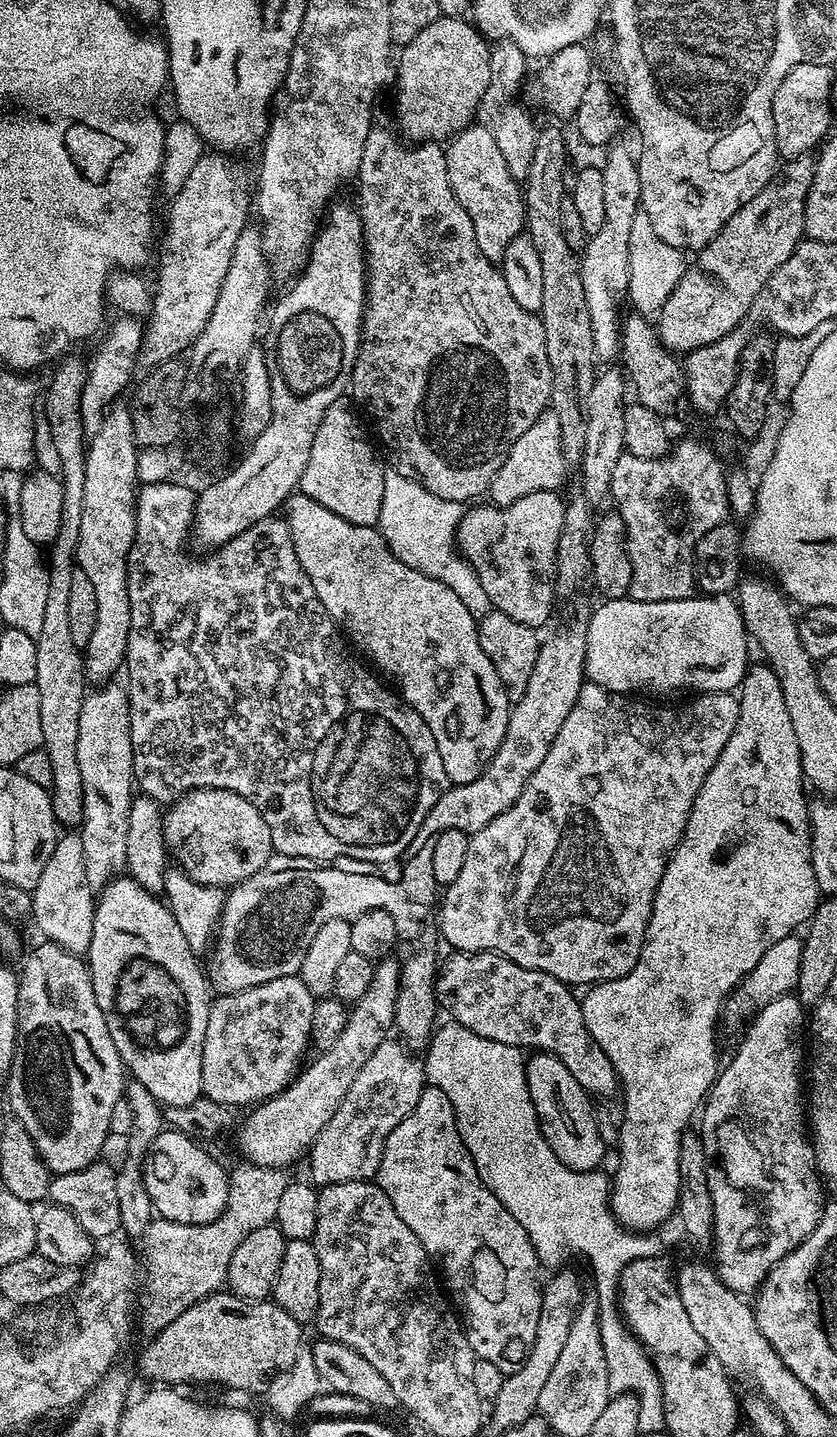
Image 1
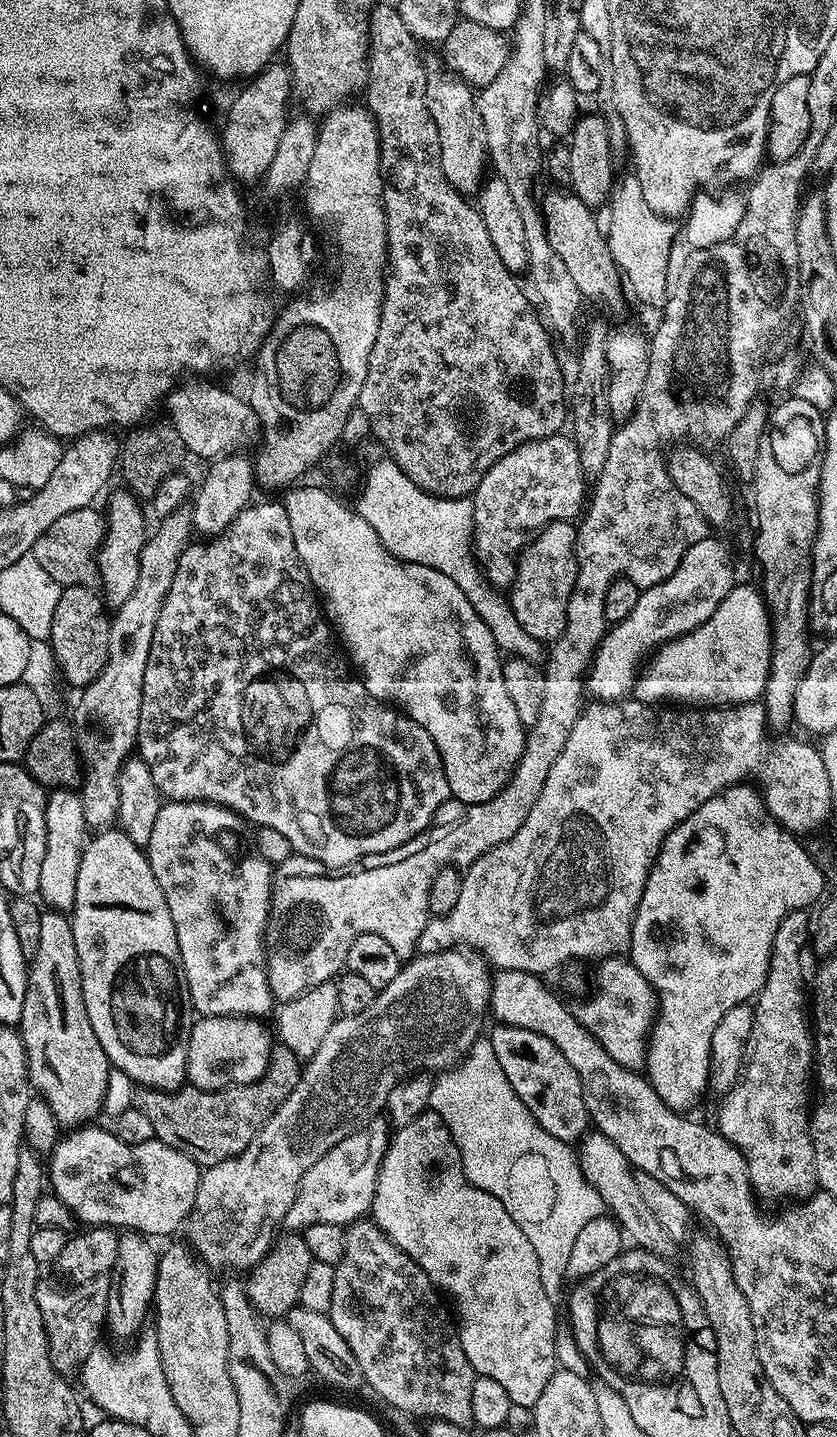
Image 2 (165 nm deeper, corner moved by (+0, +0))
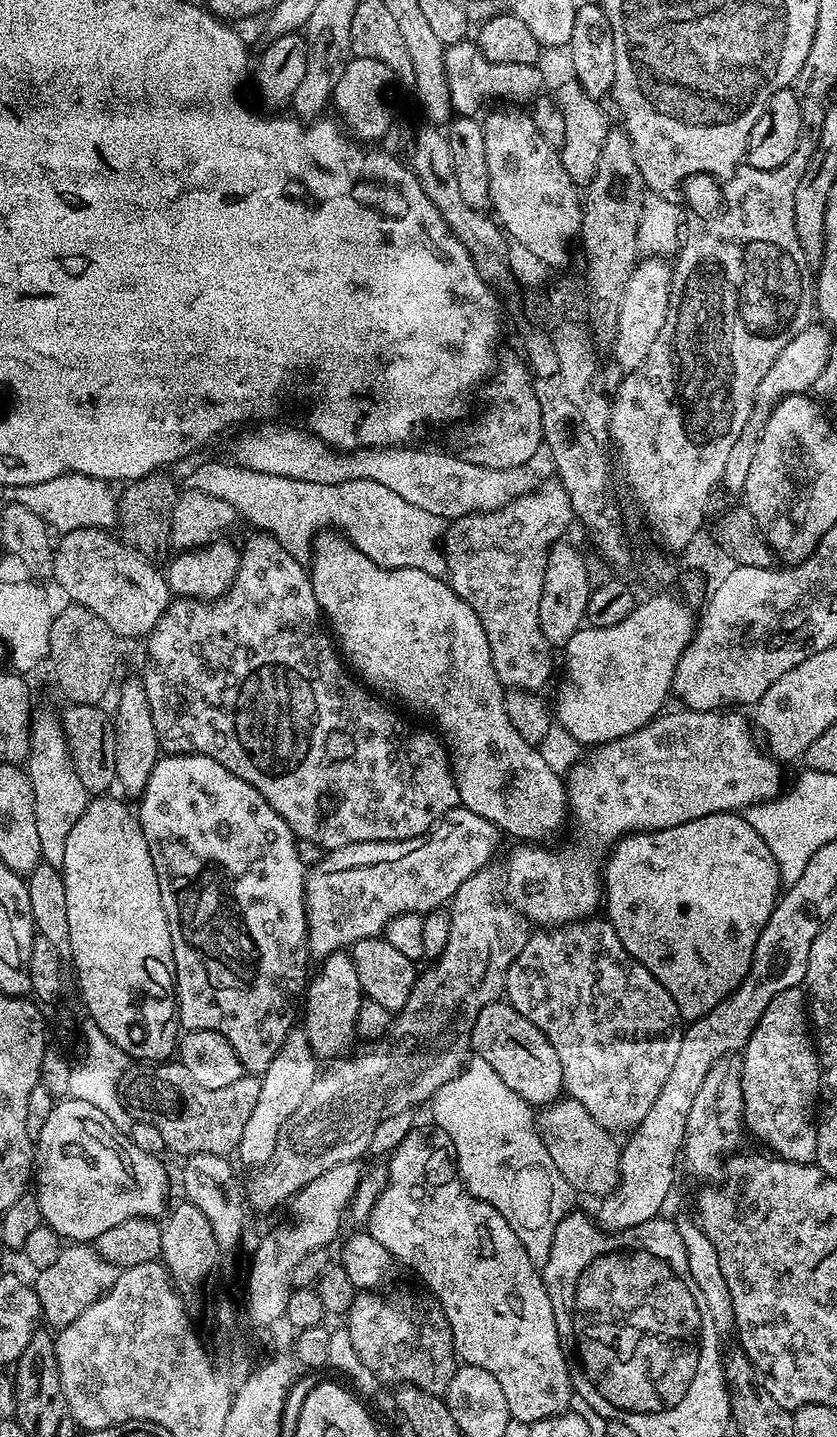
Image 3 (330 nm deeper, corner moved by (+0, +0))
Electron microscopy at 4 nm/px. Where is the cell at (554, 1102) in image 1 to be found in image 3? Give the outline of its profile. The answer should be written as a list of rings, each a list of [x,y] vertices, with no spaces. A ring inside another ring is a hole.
[[[507,1002],[488,1004],[478,1014],[478,1022],[474,1022],[472,1031],[472,1052],[487,1062],[510,1090],[518,1094],[525,1102],[533,1106],[553,1104],[561,1099],[564,1092],[562,1082],[562,1062],[558,1062],[558,1054],[554,1054],[554,1046],[518,1010],[514,1010]]]

